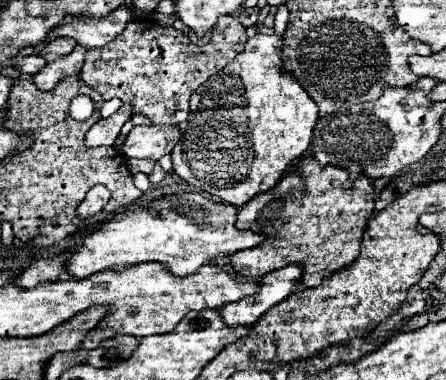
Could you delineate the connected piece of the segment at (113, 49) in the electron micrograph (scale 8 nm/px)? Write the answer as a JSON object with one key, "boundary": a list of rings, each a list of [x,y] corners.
{"boundary":[[[224,16],[224,26],[212,28],[212,38],[206,46],[196,46],[190,42],[190,38],[184,32],[174,30],[172,26],[158,26],[154,22],[148,24],[148,18],[136,18],[130,20],[124,28],[124,32],[110,44],[102,48],[92,48],[86,56],[86,62],[82,66],[80,78],[98,90],[104,100],[120,98],[122,102],[132,104],[134,114],[144,114],[152,120],[152,124],[180,124],[188,118],[188,100],[192,92],[204,84],[212,74],[222,70],[228,62],[232,62],[246,44],[246,26],[240,24],[236,16]]]}

